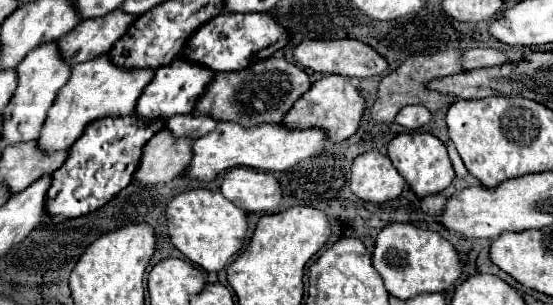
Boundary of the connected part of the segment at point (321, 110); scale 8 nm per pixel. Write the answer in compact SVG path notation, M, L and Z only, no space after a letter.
M325 75L311 85L311 89L293 105L293 109L283 117L281 123L287 125L289 129L317 127L317 129L325 131L325 135L331 143L341 143L357 131L363 109L365 109L365 99L355 89L355 85L351 83L349 77Z

